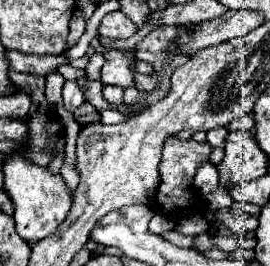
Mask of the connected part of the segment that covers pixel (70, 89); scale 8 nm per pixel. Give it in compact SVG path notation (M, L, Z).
M67 81L65 87L63 87L63 103L65 103L65 109L67 111L75 111L83 101L85 101L85 97L83 97L81 89L73 81Z

